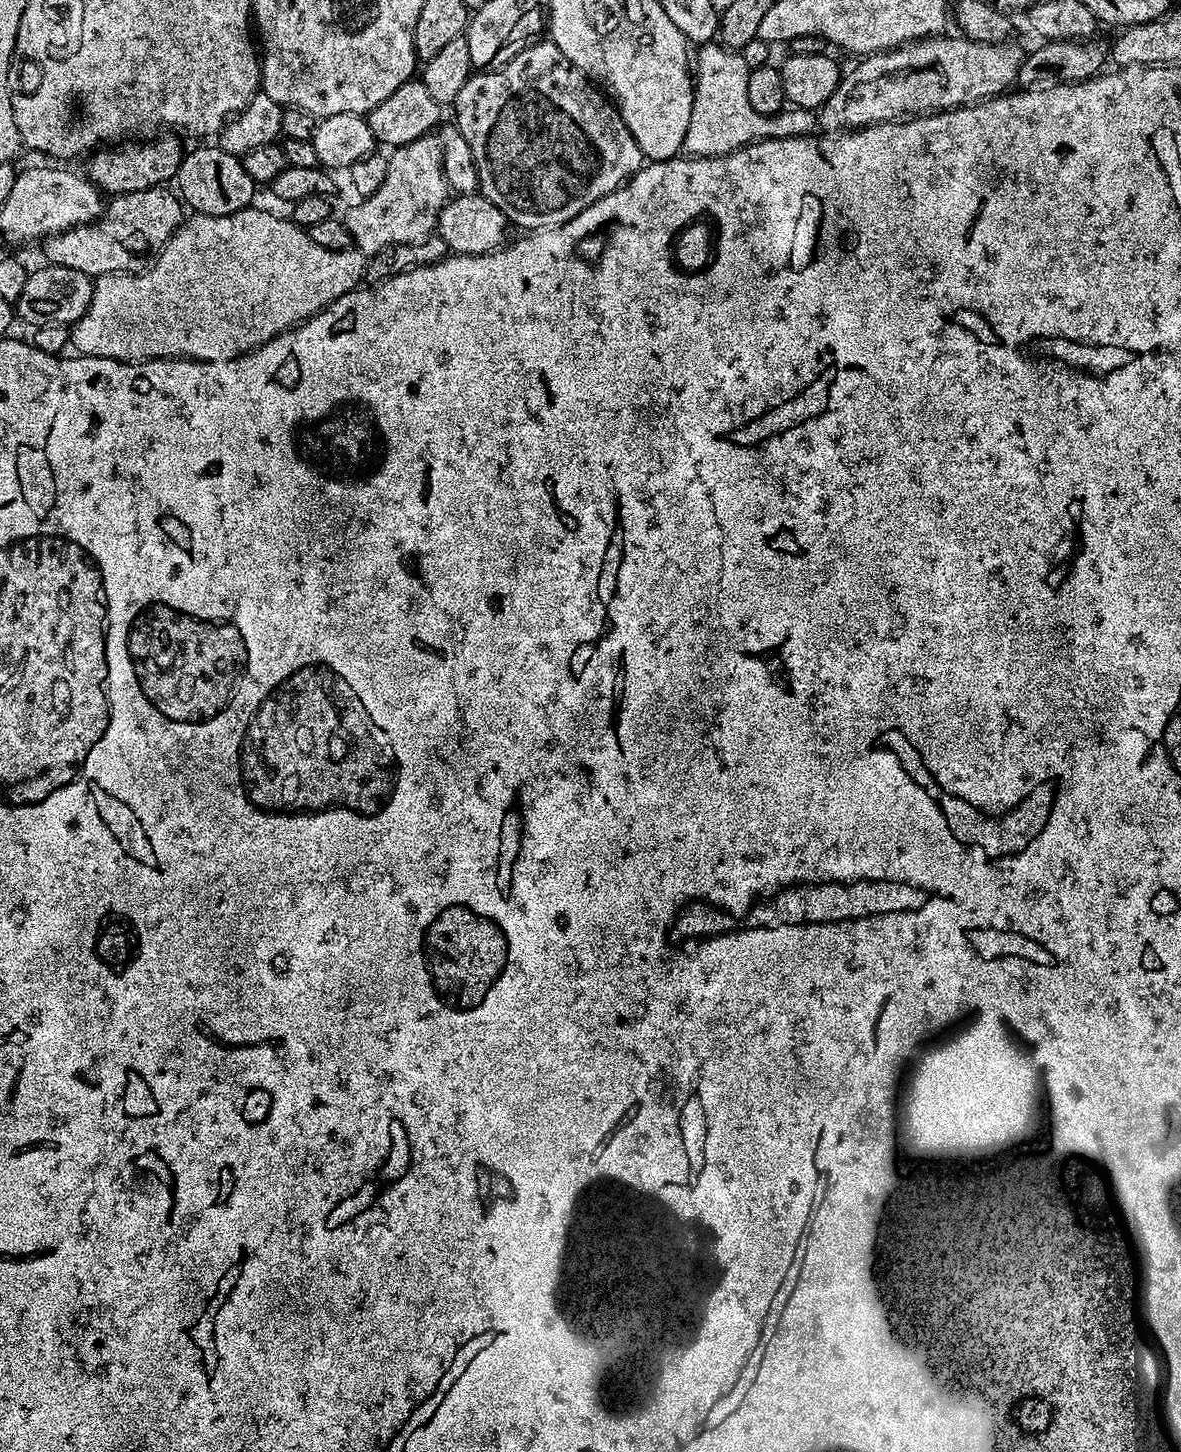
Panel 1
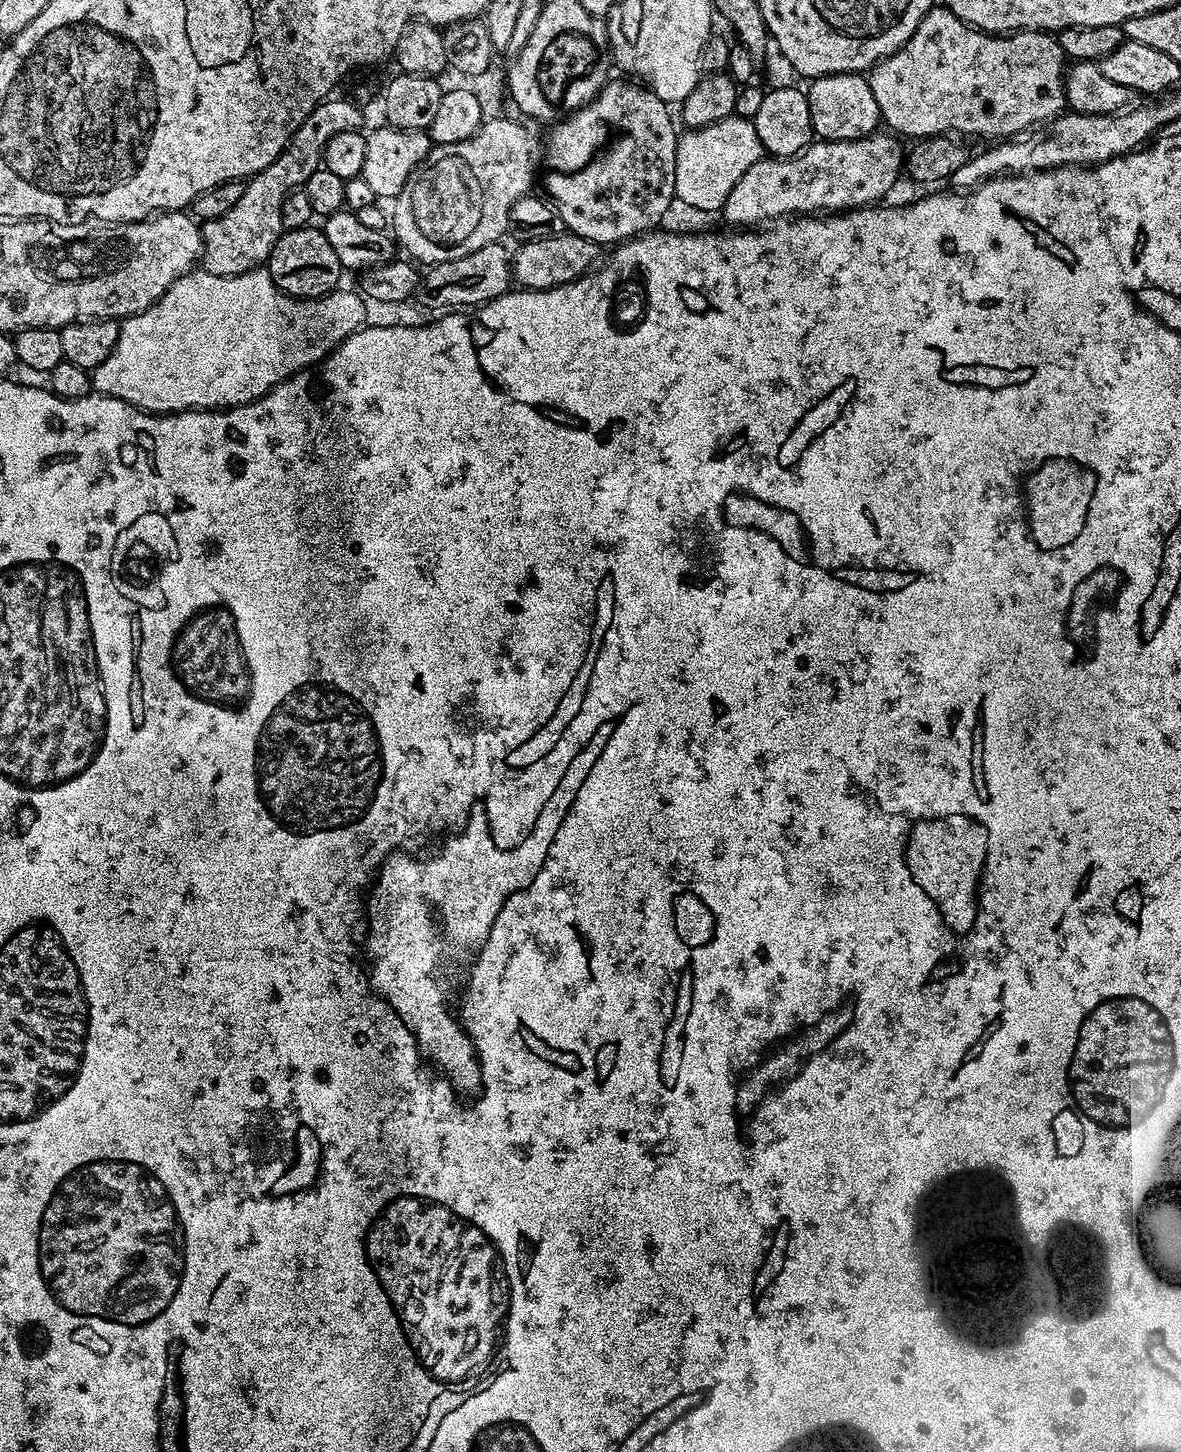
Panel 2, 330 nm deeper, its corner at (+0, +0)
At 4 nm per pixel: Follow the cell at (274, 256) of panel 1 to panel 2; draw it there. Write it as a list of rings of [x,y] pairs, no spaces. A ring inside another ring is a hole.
[[[203,270],[188,272],[149,308],[120,324],[116,349],[106,362],[91,369],[92,392],[113,396],[153,414],[223,410],[248,404],[296,372],[319,364],[346,337],[369,323],[365,297],[356,290],[340,291],[333,290],[319,298],[297,298],[280,291],[267,270],[237,276],[219,276]]]

